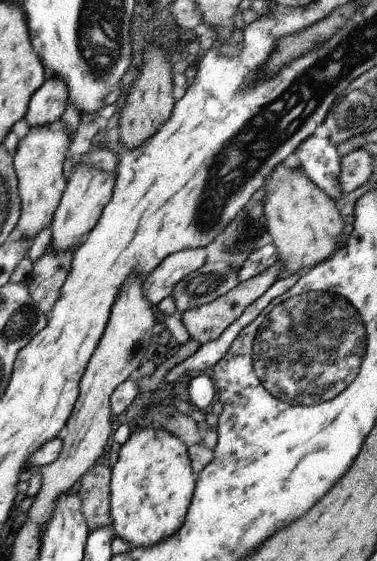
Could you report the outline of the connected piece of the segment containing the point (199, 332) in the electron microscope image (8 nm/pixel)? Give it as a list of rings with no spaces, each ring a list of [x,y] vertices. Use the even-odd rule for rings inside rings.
[[[278,259],[277,263],[269,266],[268,269],[260,272],[259,275],[241,282],[236,288],[233,288],[231,292],[213,300],[210,304],[178,313],[190,337],[201,345],[218,339],[234,321],[240,318],[240,315],[242,315],[256,299],[259,299],[277,280],[279,280],[278,275],[280,275],[284,269],[284,265],[281,264],[280,259]]]

